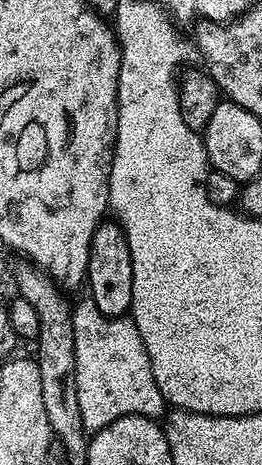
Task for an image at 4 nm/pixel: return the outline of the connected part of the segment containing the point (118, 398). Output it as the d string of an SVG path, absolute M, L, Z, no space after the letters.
M83 299L73 308L73 340L76 348L76 397L82 427L88 433L106 428L122 416L165 416L168 404L152 376L152 367L140 330L134 321L122 316L110 319L94 302Z

